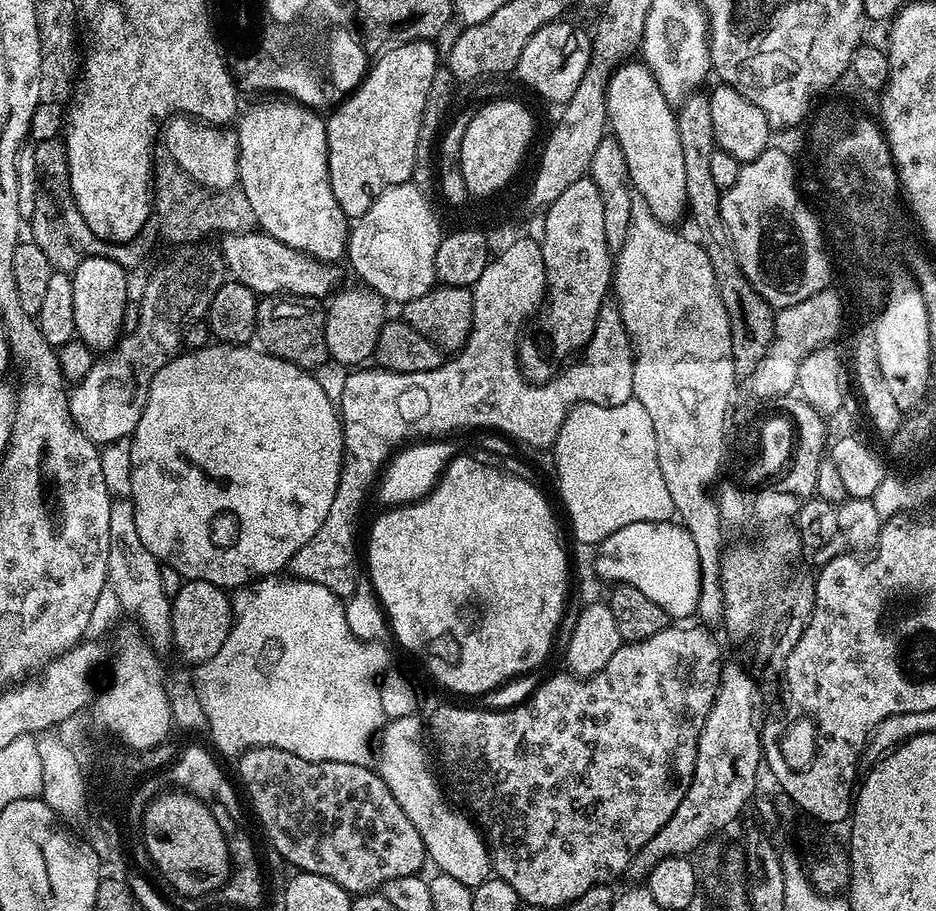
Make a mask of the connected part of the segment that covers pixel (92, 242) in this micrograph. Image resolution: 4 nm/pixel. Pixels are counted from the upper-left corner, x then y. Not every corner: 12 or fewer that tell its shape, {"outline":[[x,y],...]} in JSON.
{"outline":[[63,139],[36,147],[40,209],[31,243],[57,272],[86,258],[126,270],[144,260],[136,246],[94,234],[68,187]]}

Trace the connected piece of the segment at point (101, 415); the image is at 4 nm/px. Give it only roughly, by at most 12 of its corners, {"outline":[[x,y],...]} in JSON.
{"outline":[[181,247],[144,284],[138,326],[68,393],[98,446],[131,437],[148,387],[226,283]]}

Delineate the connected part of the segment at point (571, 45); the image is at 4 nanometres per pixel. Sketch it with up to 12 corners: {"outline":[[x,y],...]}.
{"outline":[[561,18],[526,42],[515,71],[556,106],[592,60],[589,33]]}

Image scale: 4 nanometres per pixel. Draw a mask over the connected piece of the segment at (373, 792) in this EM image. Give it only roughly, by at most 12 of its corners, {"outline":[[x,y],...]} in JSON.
{"outline":[[240,753],[273,850],[349,894],[426,864],[379,771]]}

